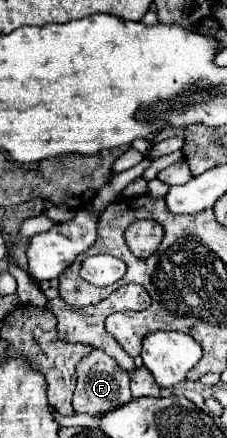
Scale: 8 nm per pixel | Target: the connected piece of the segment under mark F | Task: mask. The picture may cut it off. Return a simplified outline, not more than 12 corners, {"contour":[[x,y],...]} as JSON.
{"contour":[[93,348],[73,408],[99,418],[131,400],[129,374]]}

